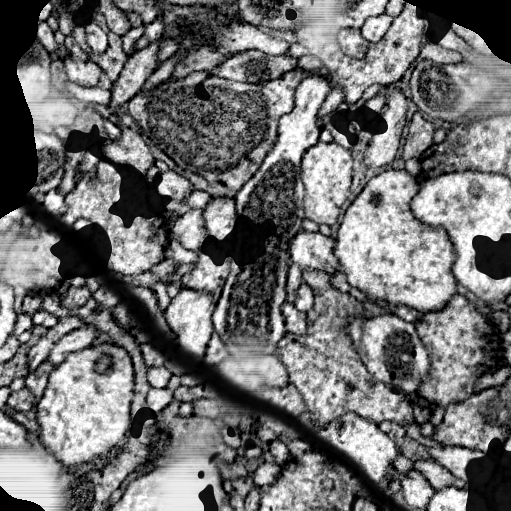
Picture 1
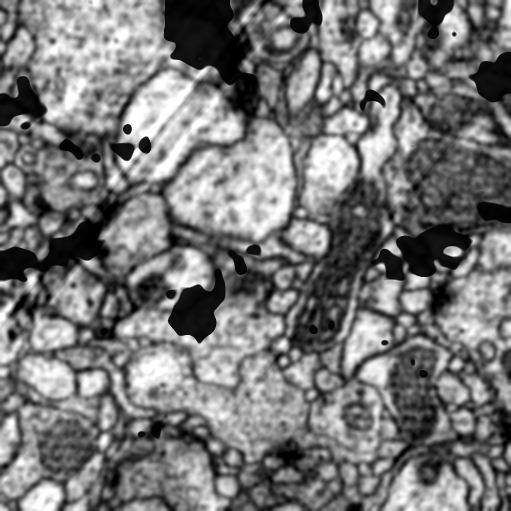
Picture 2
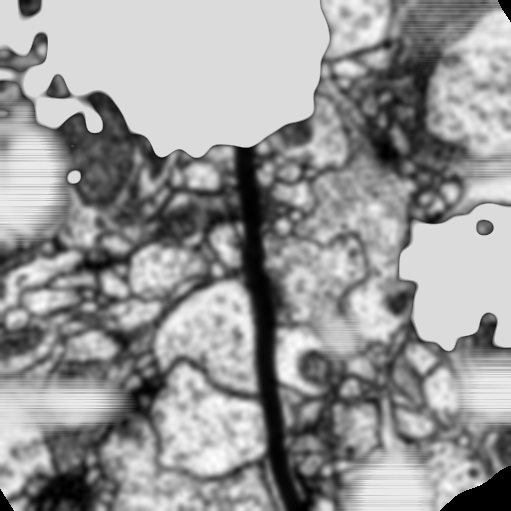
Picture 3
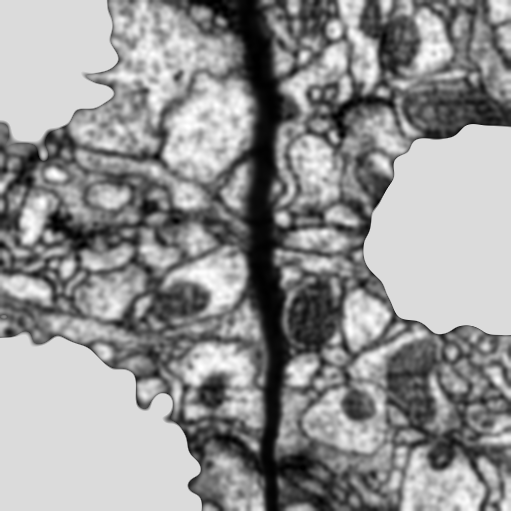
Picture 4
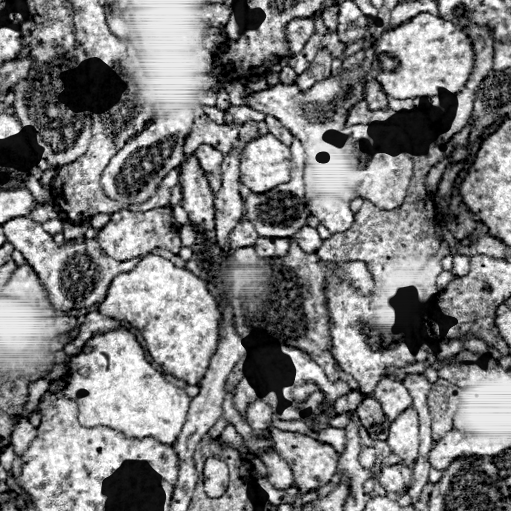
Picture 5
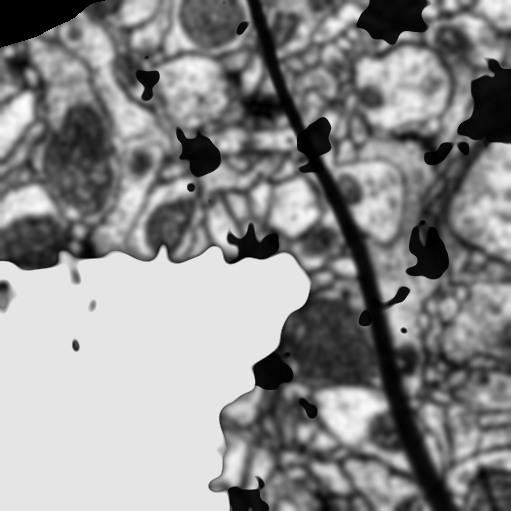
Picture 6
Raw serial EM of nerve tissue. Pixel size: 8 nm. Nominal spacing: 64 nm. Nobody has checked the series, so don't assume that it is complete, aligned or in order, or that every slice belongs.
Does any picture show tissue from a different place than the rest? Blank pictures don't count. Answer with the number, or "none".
none

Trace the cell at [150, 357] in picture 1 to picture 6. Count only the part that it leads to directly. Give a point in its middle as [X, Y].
[358, 129]

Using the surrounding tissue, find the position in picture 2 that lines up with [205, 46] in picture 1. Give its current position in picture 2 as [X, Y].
[500, 119]

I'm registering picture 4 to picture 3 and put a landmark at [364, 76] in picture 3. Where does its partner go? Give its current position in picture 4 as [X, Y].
[376, 489]

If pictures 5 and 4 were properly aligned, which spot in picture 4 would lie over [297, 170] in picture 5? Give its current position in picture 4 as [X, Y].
[351, 341]

